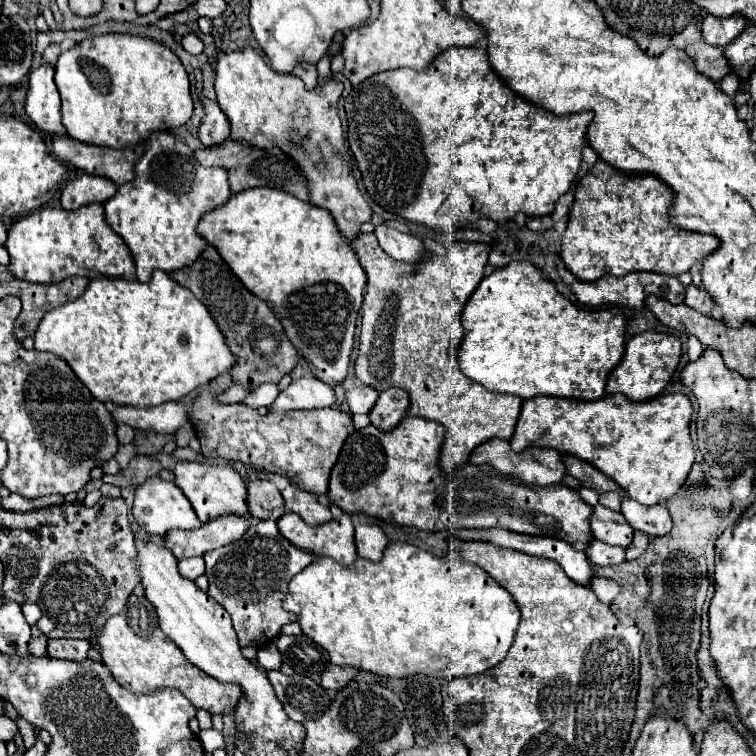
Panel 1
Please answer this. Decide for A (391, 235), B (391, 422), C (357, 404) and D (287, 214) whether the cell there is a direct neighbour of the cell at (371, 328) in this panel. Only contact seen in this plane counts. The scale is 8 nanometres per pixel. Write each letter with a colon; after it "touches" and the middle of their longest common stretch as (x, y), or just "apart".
A: touches (391, 256)
B: touches (401, 389)
C: touches (370, 387)
D: touches (363, 269)

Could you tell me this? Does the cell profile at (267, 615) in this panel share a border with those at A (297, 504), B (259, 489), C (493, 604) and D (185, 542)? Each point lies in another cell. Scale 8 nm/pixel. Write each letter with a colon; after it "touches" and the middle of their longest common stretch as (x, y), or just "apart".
A: apart
B: touches (264, 519)
C: touches (296, 573)
D: touches (229, 543)

